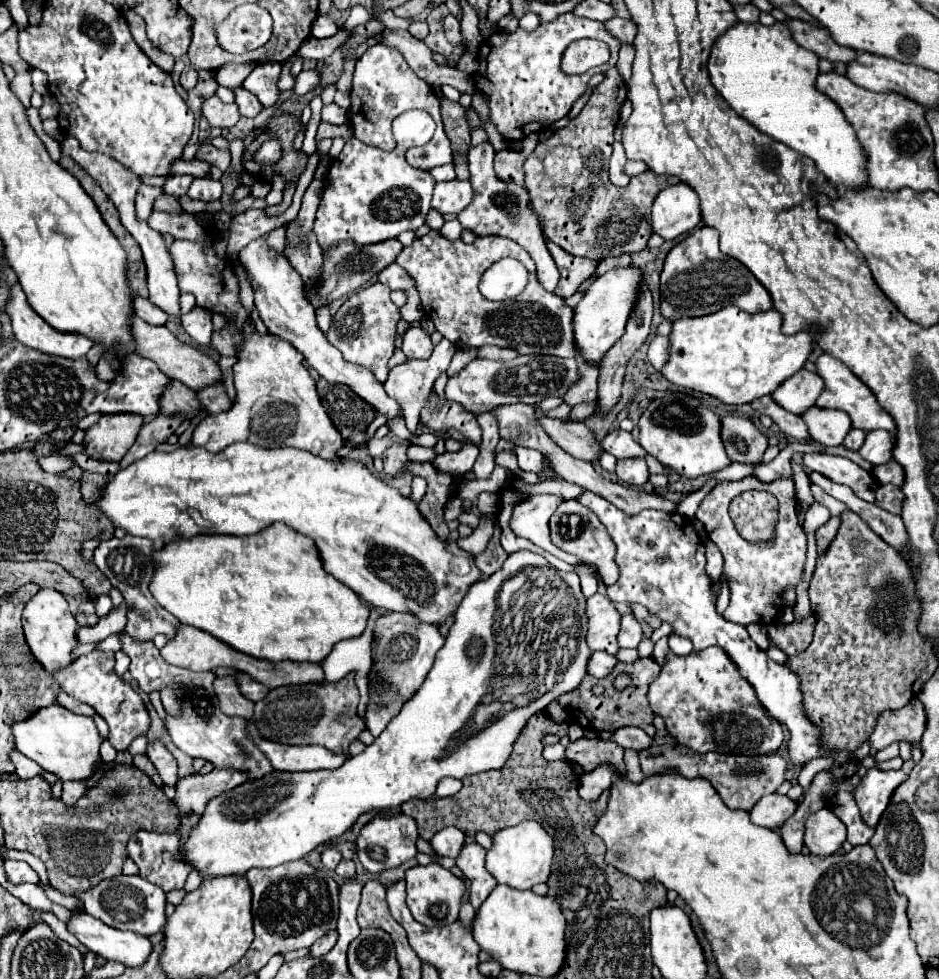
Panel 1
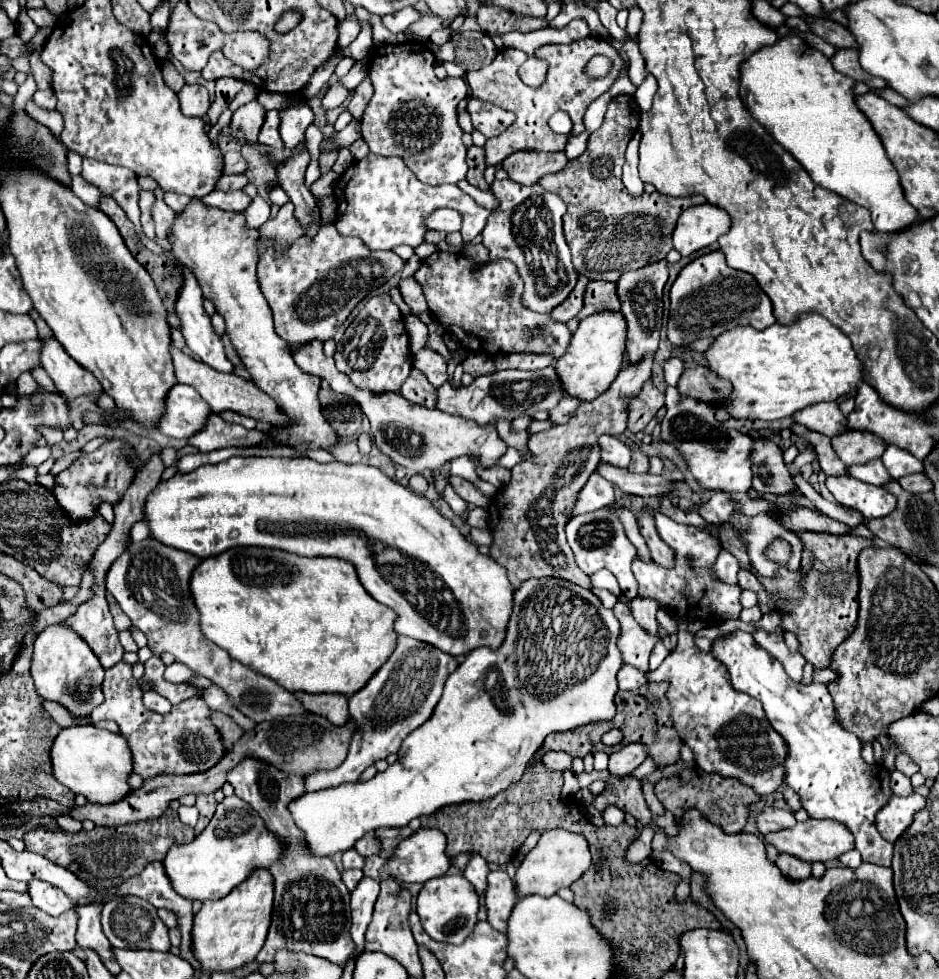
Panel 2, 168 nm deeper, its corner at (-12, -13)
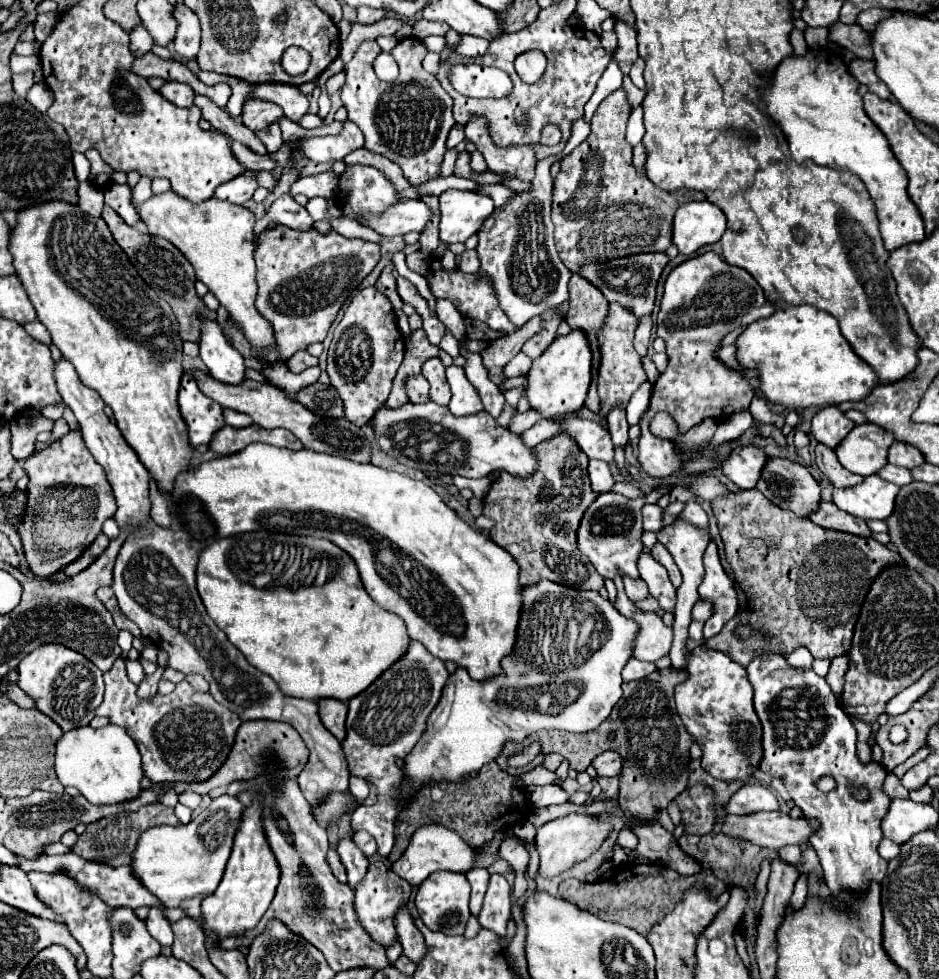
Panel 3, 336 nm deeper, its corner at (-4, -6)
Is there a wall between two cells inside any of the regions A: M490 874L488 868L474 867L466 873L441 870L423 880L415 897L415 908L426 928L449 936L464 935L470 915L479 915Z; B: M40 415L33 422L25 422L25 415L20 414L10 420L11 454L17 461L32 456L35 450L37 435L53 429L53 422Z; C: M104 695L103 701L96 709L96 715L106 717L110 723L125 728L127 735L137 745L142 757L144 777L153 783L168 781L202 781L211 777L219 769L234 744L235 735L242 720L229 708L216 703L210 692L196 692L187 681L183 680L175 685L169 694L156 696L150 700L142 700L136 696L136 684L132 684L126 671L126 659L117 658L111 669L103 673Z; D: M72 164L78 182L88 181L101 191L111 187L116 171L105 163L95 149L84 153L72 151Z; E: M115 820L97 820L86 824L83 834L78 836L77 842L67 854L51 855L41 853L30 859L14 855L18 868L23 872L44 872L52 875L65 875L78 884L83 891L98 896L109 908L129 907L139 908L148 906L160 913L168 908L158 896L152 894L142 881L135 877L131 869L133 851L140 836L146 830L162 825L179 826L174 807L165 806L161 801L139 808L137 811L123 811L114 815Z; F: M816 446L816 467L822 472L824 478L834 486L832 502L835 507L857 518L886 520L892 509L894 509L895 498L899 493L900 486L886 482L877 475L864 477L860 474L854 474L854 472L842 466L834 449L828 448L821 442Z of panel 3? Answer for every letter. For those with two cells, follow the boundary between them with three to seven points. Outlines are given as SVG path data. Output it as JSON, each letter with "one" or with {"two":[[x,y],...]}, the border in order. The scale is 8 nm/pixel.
{"A":{"two":[[465,873],[464,875],[469,884],[468,909],[470,914]]},"B":"one","C":"one","D":{"two":[[84,152],[89,165],[87,171],[88,180]]},"E":{"two":[[71,852],[73,851],[89,861],[104,863],[112,867],[123,864],[129,865]]},"F":{"two":[[864,477],[853,485],[834,488]]}}

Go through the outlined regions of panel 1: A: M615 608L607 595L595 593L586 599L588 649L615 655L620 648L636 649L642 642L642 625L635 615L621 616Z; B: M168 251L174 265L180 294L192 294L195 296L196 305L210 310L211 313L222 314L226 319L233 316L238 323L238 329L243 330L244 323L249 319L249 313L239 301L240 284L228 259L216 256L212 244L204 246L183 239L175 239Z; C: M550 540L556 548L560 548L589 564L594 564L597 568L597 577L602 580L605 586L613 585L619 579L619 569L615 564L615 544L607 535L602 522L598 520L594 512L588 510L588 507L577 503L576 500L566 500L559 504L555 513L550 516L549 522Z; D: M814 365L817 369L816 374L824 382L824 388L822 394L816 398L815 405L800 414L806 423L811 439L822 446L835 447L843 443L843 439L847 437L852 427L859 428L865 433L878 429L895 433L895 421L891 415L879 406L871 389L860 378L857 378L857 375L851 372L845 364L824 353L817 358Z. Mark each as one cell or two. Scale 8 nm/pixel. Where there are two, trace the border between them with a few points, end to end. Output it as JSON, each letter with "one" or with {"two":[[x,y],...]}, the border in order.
{"A":{"two":[[622,616],[619,619],[616,637],[616,642],[620,647]]},"B":"one","C":"one","D":{"two":[[815,405],[841,409],[850,419],[852,426]]}}

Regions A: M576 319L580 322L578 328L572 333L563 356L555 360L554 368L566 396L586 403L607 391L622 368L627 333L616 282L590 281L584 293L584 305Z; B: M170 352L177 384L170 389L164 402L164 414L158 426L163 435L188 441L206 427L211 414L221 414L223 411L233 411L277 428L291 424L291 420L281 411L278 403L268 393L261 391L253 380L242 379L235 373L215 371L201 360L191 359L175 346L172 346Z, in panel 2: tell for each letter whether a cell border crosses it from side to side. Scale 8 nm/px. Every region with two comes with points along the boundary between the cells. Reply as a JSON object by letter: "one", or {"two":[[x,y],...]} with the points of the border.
{"A":{"two":[[619,310],[601,310],[579,321]]},"B":{"two":[[177,384],[190,384],[214,412]]}}

